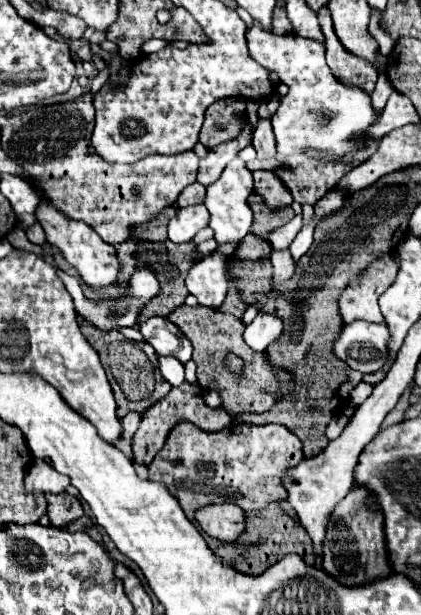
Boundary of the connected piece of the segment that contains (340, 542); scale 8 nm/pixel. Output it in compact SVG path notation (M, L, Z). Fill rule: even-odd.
M355 484L355 488L343 498L331 516L331 526L327 526L327 542L323 556L323 570L345 586L363 586L373 580L385 578L391 574L387 552L385 552L385 534L383 534L383 516L365 508L367 494Z

